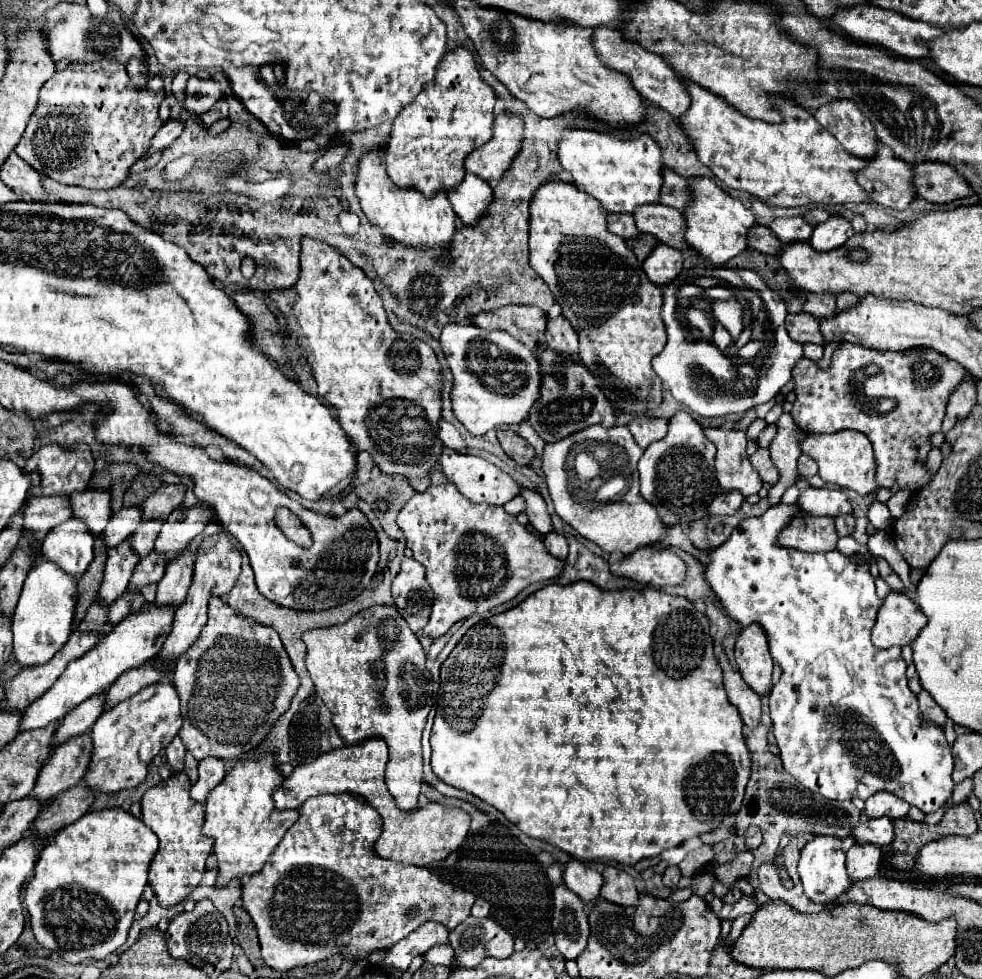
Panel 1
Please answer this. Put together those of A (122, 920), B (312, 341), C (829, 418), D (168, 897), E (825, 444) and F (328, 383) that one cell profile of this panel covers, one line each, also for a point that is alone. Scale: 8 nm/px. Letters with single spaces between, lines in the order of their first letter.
A
B F
C
D
E

